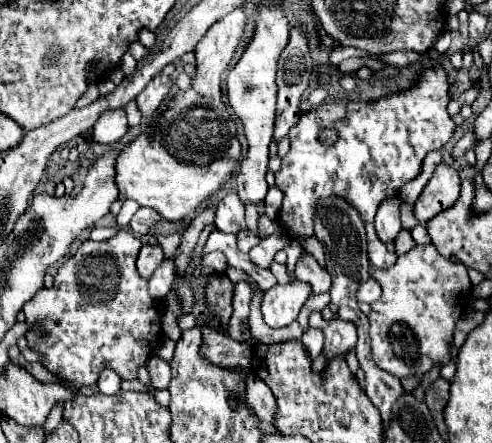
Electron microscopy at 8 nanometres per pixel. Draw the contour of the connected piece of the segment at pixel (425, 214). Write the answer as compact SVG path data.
M440 163L414 205L414 217L418 219L420 225L426 225L440 211L446 211L448 207L452 207L458 197L460 197L458 173L452 167Z

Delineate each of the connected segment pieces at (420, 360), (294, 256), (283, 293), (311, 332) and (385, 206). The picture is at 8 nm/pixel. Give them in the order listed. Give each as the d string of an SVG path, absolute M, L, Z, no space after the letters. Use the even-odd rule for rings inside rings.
M416 245L404 255L398 255L396 265L384 271L370 269L370 275L382 285L382 297L372 303L372 311L368 315L370 321L370 339L372 339L372 357L376 365L398 379L404 377L424 377L434 365L444 367L452 361L452 333L456 321L466 309L470 297L470 279L466 265L456 265L444 259L434 245Z
M291 240L288 245L284 248L287 258L289 258L288 263L286 263L286 267L288 267L288 273L290 273L290 281L294 281L296 277L294 277L294 265L301 254L301 249L296 241Z
M286 283L276 285L272 291L266 291L262 297L262 315L270 327L284 327L290 325L306 299L310 297L312 289L306 283Z
M308 329L304 335L302 335L302 343L310 355L310 359L314 361L320 353L322 353L322 345L324 345L324 335L320 329Z
M390 197L390 199L384 199L380 203L378 213L376 213L376 231L378 231L378 237L382 241L396 239L396 235L402 229L402 225L400 225L400 205L402 205L400 197Z

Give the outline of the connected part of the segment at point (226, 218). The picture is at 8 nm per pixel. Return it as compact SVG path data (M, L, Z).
M236 193L226 195L218 209L216 209L216 219L214 225L222 233L240 233L246 231L246 221L244 221L244 205L240 203Z

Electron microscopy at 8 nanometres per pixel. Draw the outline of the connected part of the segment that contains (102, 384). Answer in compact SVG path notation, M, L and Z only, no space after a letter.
M104 369L98 379L98 389L104 395L114 395L120 391L120 383L122 383L122 379L112 369Z

